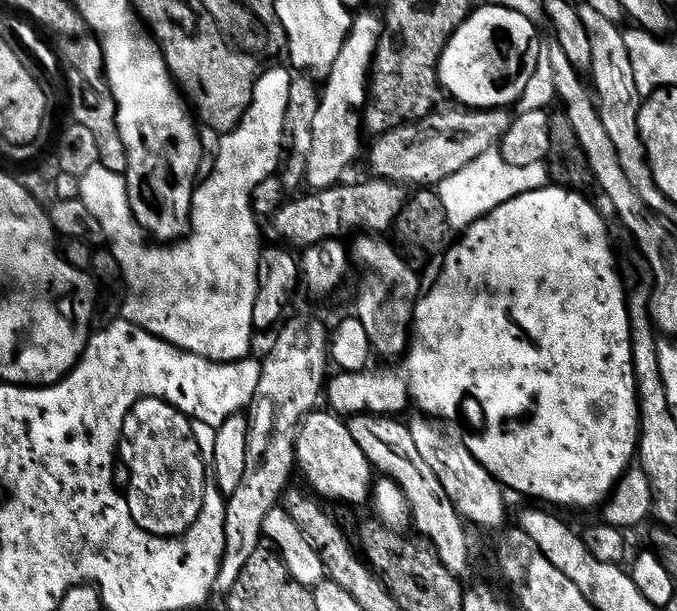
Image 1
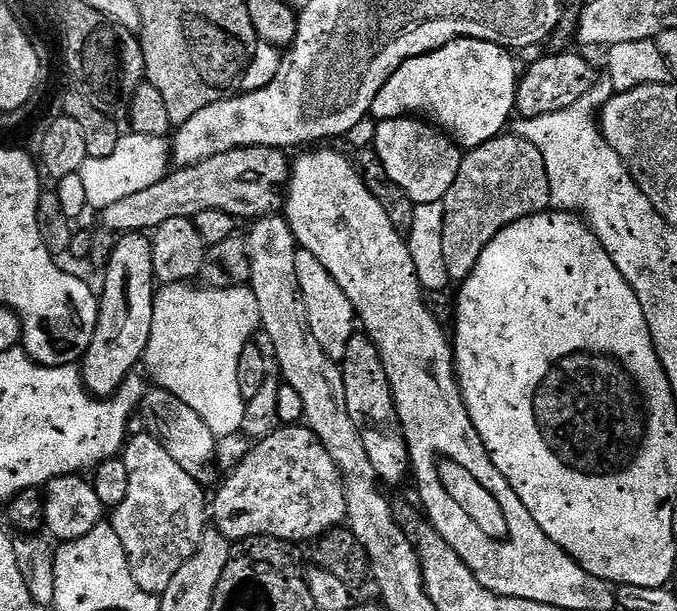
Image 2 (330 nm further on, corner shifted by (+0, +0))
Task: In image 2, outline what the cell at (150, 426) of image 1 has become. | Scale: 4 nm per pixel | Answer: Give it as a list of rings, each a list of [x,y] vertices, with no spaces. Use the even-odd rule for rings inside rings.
[[[146,430],[141,431],[141,436],[135,436],[122,449],[129,475],[126,500],[111,513],[110,523],[122,541],[122,550],[126,550],[134,582],[138,582],[142,590],[162,594],[174,574],[178,574],[178,570],[190,562],[194,550],[198,550],[210,516],[210,504],[206,496],[204,500],[205,485],[190,478],[190,474],[174,462],[158,438]]]

